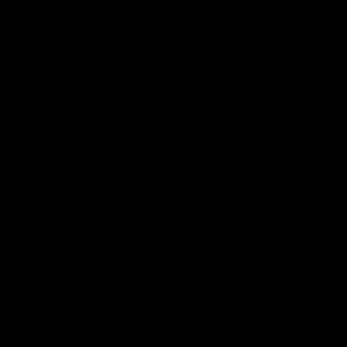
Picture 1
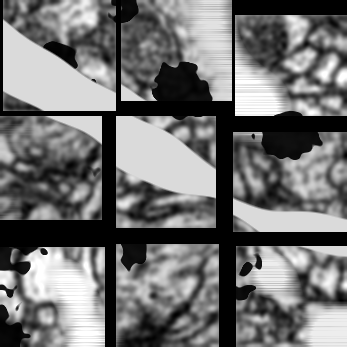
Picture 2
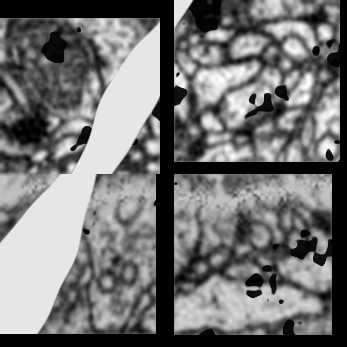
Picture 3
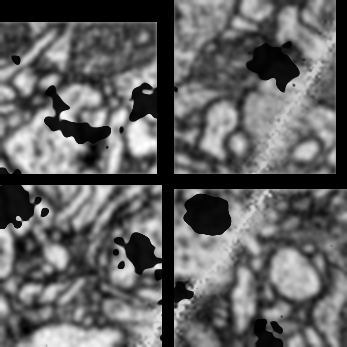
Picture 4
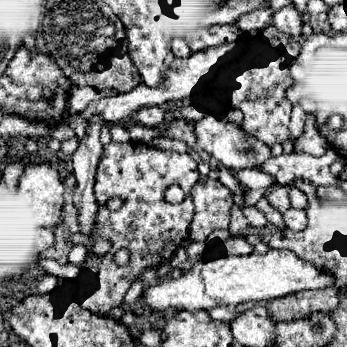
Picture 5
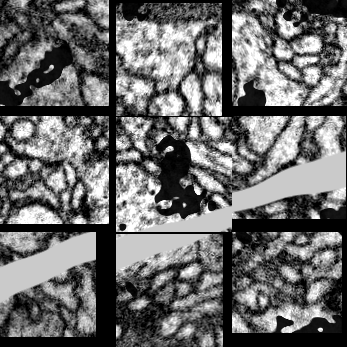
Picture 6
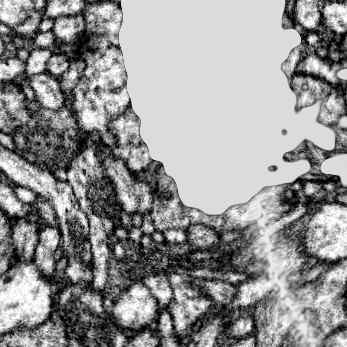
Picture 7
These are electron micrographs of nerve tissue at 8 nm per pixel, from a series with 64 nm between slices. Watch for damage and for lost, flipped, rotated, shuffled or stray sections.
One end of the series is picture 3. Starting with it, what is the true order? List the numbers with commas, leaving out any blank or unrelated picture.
3, 5, 2, 4, 6, 7

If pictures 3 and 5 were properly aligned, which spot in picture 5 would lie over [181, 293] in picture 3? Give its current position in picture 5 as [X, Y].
[173, 272]

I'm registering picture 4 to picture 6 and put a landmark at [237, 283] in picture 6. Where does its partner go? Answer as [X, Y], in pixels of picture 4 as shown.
[112, 310]

